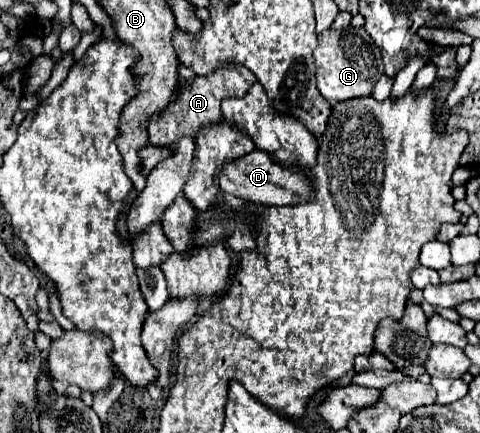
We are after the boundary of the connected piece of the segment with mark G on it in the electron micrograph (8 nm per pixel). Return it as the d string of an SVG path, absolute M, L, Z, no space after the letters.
M349 27L341 31L325 29L321 35L317 35L317 41L319 43L313 49L313 59L317 89L321 95L331 103L369 95L375 81L383 75L383 61L379 47L375 47L367 31L363 27Z

